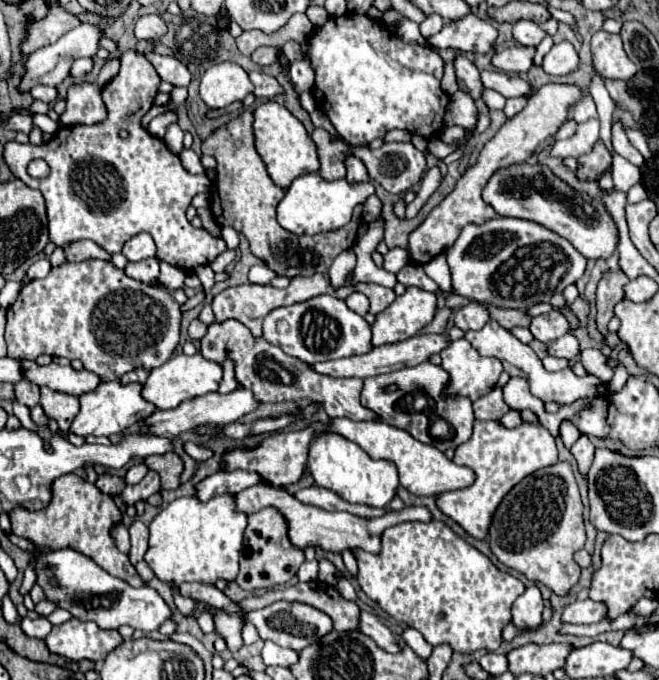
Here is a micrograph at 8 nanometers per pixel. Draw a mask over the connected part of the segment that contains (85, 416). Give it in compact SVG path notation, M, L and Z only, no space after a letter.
M116 380L116 382L102 382L96 390L92 390L92 394L82 394L80 396L80 412L70 426L72 434L112 436L112 434L120 434L134 422L150 416L156 410L156 406L152 402L146 402L140 392L142 392L142 384L120 386L120 382Z

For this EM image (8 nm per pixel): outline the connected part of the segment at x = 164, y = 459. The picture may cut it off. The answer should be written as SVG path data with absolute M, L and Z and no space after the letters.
M172 452L172 454L156 454L146 458L146 466L150 470L156 470L160 474L162 488L176 488L178 486L178 476L182 472L182 460Z

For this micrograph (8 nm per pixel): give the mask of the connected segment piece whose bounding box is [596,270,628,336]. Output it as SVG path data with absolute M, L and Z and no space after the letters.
M608 272L598 284L596 290L596 328L602 336L608 334L608 322L614 316L614 306L624 300L624 284L628 278L618 272Z

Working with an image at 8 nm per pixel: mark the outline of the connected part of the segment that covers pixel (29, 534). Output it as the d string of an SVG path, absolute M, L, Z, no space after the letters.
M64 474L64 478L56 478L56 482L52 482L52 502L48 502L44 510L24 510L24 508L12 510L10 514L12 532L16 536L32 540L44 550L66 548L66 546L84 548L82 552L90 556L108 574L126 580L130 586L142 586L142 578L134 570L128 555L120 552L110 538L112 524L122 520L120 510L116 508L114 500L102 494L100 490L98 492L86 492L86 490L98 490L98 488L84 478L78 478L76 474Z

